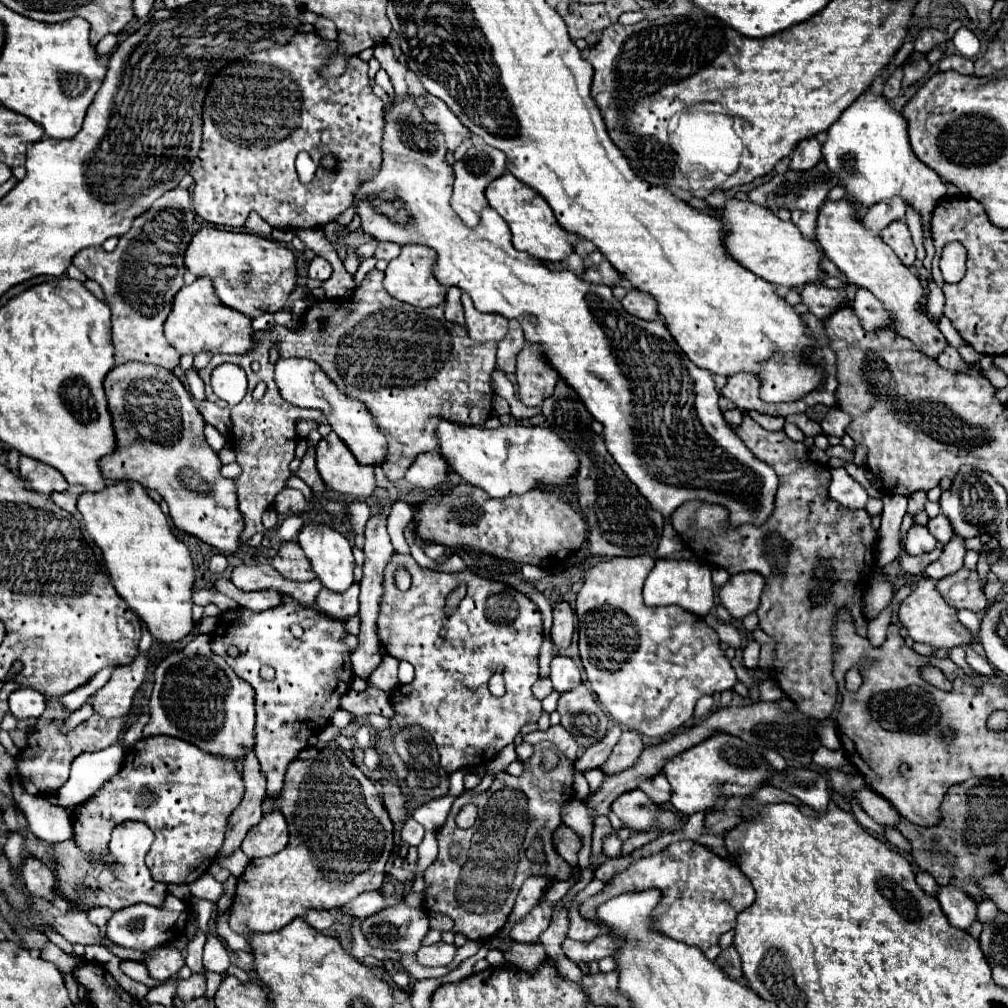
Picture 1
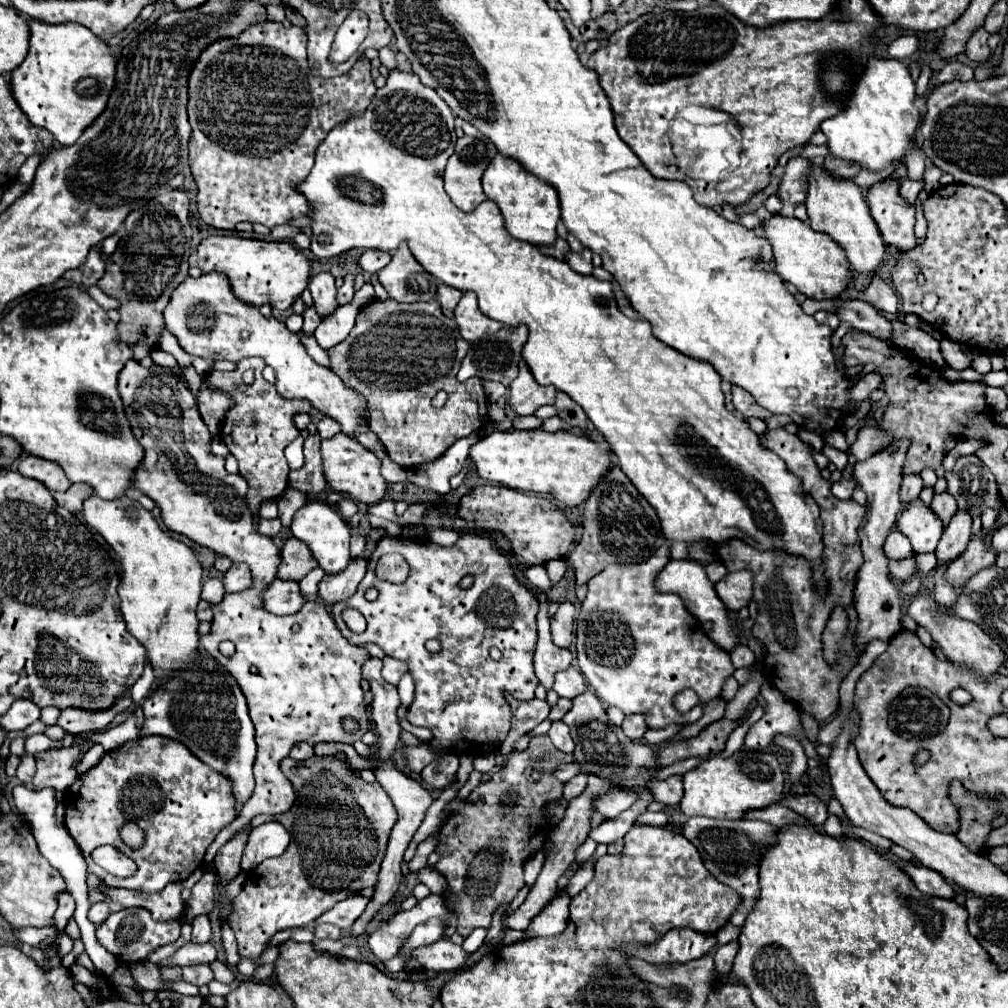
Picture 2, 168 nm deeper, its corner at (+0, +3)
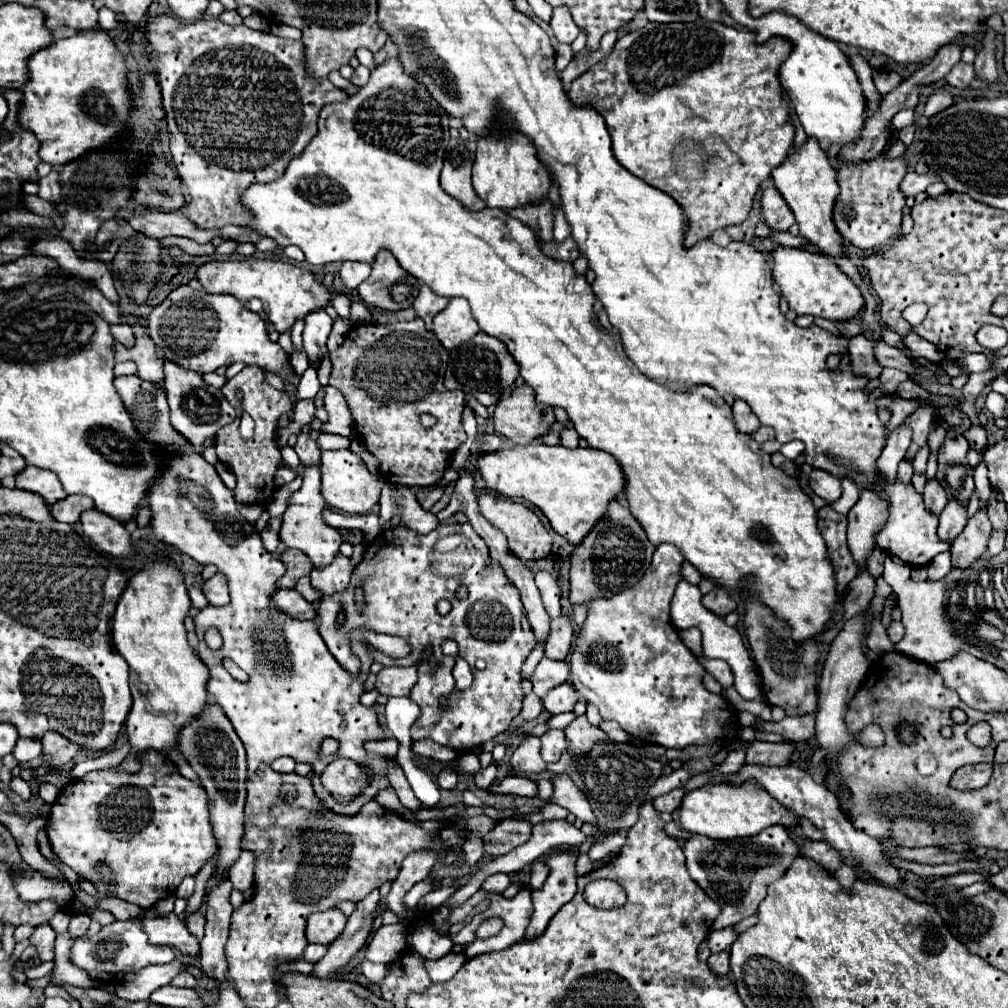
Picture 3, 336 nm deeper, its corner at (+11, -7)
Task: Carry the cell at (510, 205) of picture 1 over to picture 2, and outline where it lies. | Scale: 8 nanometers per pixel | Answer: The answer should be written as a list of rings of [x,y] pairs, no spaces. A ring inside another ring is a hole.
[[[500,153],[486,167],[482,175],[482,187],[488,199],[496,201],[504,219],[506,229],[512,237],[528,241],[532,245],[552,245],[556,241],[556,223],[560,219],[560,199],[556,189],[528,173],[518,161],[512,157],[502,157]]]

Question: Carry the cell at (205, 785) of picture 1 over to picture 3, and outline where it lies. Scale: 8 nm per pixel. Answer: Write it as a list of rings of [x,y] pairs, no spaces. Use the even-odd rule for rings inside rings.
[[[153,749],[139,755],[139,771],[135,773],[109,767],[91,771],[83,779],[69,781],[51,807],[47,837],[53,853],[79,877],[107,883],[95,873],[95,865],[109,865],[115,873],[115,895],[143,909],[149,909],[159,899],[173,895],[183,877],[195,875],[203,863],[217,853],[217,839],[213,837],[209,821],[207,793],[197,781],[185,779],[173,761]]]

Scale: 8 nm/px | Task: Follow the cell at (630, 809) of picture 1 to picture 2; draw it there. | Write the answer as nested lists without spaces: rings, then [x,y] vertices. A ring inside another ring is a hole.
[[[612,789],[610,793],[604,793],[602,797],[598,797],[598,801],[594,801],[594,809],[602,813],[606,819],[612,819],[612,817],[618,817],[622,811],[626,811],[636,799],[638,799],[638,793],[634,791]]]

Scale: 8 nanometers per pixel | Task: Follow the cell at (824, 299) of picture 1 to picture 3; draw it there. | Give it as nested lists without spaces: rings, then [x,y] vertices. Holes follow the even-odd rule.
[[[883,339],[875,341],[873,349],[875,349],[875,359],[877,359],[877,363],[881,367],[895,367],[895,369],[901,369],[901,371],[905,371],[909,375],[917,373],[915,365],[909,361],[909,357],[901,349],[887,345]]]

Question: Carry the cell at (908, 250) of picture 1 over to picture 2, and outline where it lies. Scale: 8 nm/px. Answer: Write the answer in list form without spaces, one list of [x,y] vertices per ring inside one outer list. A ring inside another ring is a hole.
[[[890,177],[868,187],[866,201],[884,243],[898,251],[908,251],[916,245],[914,205],[900,197],[898,179]]]

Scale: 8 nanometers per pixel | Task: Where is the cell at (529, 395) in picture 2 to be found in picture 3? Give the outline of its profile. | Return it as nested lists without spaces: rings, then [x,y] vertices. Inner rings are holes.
[[[525,383],[513,387],[511,395],[499,401],[493,413],[495,431],[519,445],[527,445],[535,437],[547,433],[553,421],[553,407],[537,403],[535,393]]]

